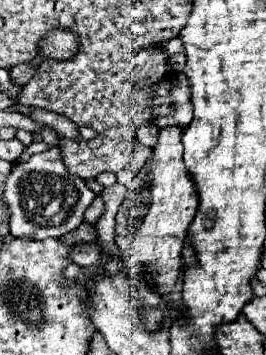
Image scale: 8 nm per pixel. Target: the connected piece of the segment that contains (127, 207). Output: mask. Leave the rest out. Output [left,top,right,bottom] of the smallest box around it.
[116,126,198,294]

